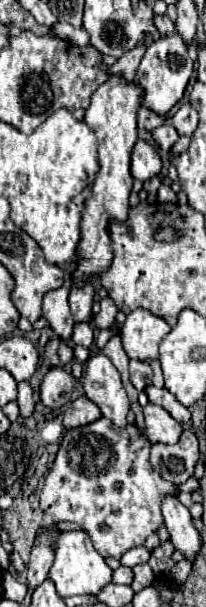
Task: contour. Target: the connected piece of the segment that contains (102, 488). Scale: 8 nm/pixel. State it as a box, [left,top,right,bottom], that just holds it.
[40,418,178,560]

